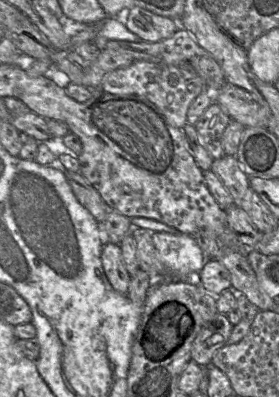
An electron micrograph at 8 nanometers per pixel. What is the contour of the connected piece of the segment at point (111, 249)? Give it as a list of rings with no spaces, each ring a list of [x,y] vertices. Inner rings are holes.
[[[105,242],[101,258],[105,275],[113,289],[120,294],[127,295],[131,275],[125,267],[120,245]]]

